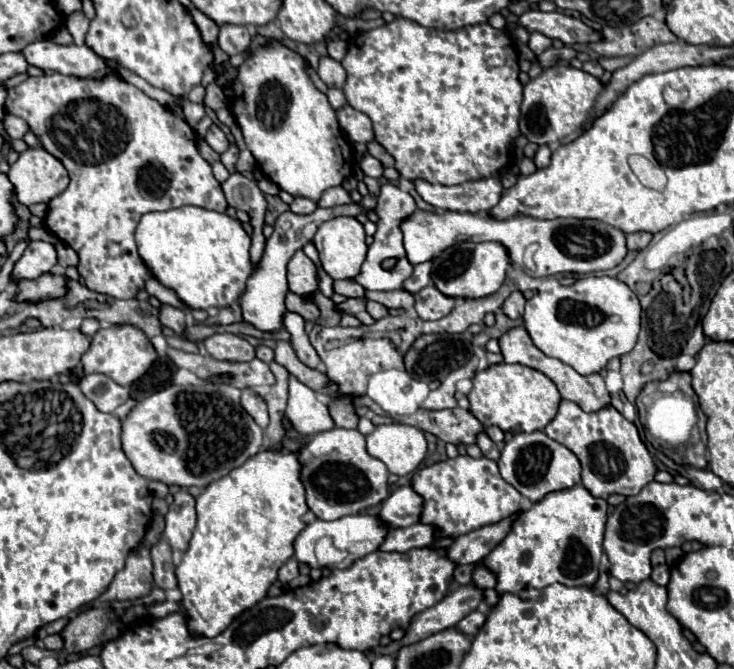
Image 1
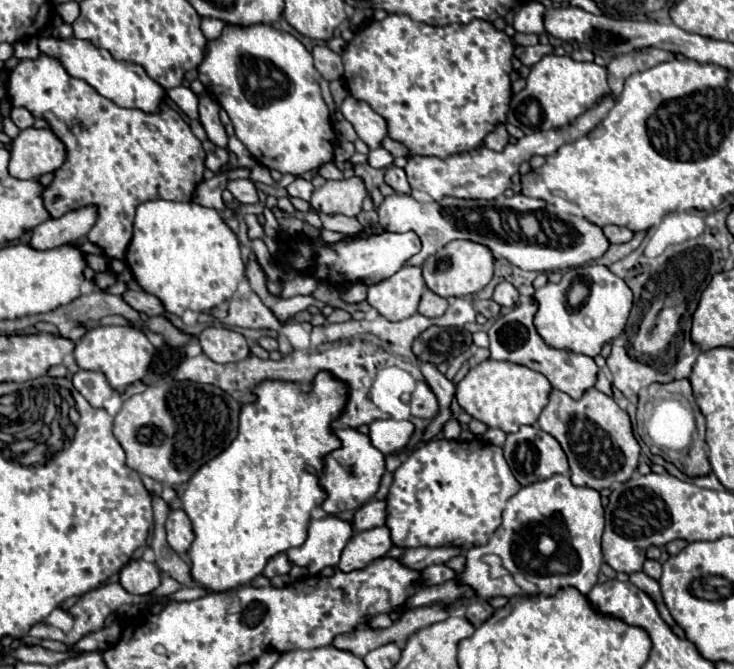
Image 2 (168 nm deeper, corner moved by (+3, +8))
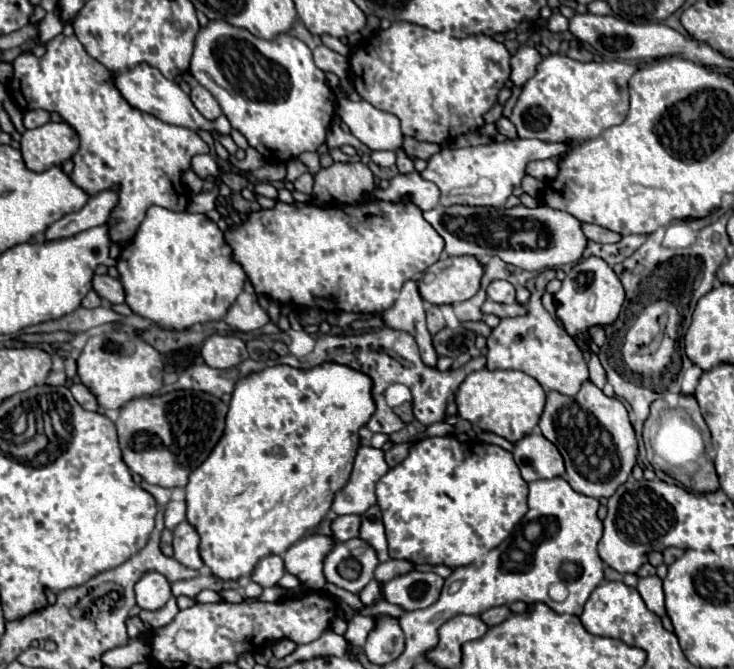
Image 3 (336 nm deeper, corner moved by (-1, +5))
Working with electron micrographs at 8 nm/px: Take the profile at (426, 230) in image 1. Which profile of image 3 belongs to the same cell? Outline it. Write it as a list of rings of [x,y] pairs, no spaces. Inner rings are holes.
[[[522,204],[516,208],[438,206],[424,212],[424,218],[444,238],[444,252],[448,252],[450,256],[500,256],[504,262],[532,272],[576,264],[582,258],[588,242],[584,234],[580,234],[580,222],[572,218],[572,214],[552,210],[544,204],[540,204],[538,208],[526,208]]]

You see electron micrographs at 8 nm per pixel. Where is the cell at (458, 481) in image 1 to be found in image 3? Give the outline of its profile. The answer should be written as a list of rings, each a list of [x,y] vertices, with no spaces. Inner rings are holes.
[[[434,436],[434,438],[420,438],[418,442],[414,442],[408,450],[408,456],[394,468],[390,468],[380,482],[376,484],[376,496],[378,496],[378,506],[382,510],[382,522],[386,528],[386,538],[388,538],[388,550],[390,550],[390,558],[396,560],[408,560],[412,564],[418,562],[426,562],[430,566],[436,564],[444,564],[448,568],[460,568],[460,566],[478,566],[482,562],[482,558],[496,548],[504,538],[508,538],[508,534],[512,532],[512,528],[520,522],[520,518],[524,518],[524,514],[528,512],[528,484],[524,482],[524,478],[520,476],[520,468],[516,466],[512,454],[496,444],[486,444],[486,442],[460,442],[456,436]]]

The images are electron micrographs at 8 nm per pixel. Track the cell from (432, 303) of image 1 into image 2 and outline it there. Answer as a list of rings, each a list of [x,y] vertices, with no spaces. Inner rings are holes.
[[[426,289],[424,295],[422,295],[422,301],[420,301],[420,307],[418,307],[418,313],[426,315],[426,317],[440,317],[448,307],[448,301],[440,295],[436,295],[434,291]]]

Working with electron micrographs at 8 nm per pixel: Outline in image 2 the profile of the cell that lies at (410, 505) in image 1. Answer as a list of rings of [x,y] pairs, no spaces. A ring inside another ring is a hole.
[[[372,499],[368,501],[364,507],[360,507],[354,515],[354,531],[366,531],[372,527],[380,527],[384,525],[388,519],[388,509],[386,509],[386,499]]]

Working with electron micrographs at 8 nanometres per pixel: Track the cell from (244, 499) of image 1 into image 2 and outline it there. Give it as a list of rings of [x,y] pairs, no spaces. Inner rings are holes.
[[[326,371],[316,375],[308,393],[302,391],[300,385],[284,381],[264,381],[254,387],[254,393],[258,401],[254,405],[242,405],[240,435],[232,441],[232,447],[200,467],[182,495],[182,509],[188,513],[194,529],[194,541],[188,549],[190,573],[198,585],[212,593],[250,585],[252,579],[264,571],[268,559],[304,543],[310,511],[326,499],[316,483],[316,467],[322,467],[322,457],[328,451],[340,447],[340,439],[332,433],[330,421],[336,419],[340,407],[344,407],[344,383],[332,379]]]

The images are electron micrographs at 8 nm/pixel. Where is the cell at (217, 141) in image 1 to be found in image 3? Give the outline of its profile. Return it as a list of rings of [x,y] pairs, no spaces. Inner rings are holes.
[[[200,84],[194,86],[190,92],[190,98],[192,98],[194,106],[200,110],[200,114],[204,114],[204,118],[218,118],[222,114],[218,102],[204,86],[200,86]]]

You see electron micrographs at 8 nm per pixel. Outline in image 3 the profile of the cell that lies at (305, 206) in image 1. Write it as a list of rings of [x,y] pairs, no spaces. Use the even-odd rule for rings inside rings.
[[[304,172],[302,176],[298,176],[296,180],[294,180],[294,188],[296,190],[300,190],[300,192],[304,192],[304,194],[312,194],[312,184],[314,184],[314,180],[312,180],[312,174],[310,172]]]

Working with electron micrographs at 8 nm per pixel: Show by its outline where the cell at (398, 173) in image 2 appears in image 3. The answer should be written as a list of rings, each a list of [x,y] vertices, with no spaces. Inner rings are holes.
[[[400,148],[400,150],[396,150],[396,156],[398,156],[398,160],[396,160],[396,166],[398,166],[398,170],[402,172],[402,174],[408,174],[408,172],[414,172],[414,162],[412,162],[412,158]]]

